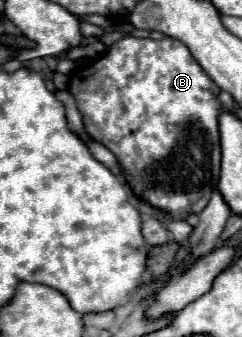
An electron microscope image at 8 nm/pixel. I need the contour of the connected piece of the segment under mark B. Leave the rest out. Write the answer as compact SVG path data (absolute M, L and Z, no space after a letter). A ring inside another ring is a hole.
M122 37L86 69L74 73L70 81L68 91L74 95L80 113L84 115L86 131L94 141L100 141L116 155L134 195L172 219L186 219L190 213L200 213L206 207L220 173L218 117L224 107L218 99L220 87L204 73L184 43L170 37L160 41Z

